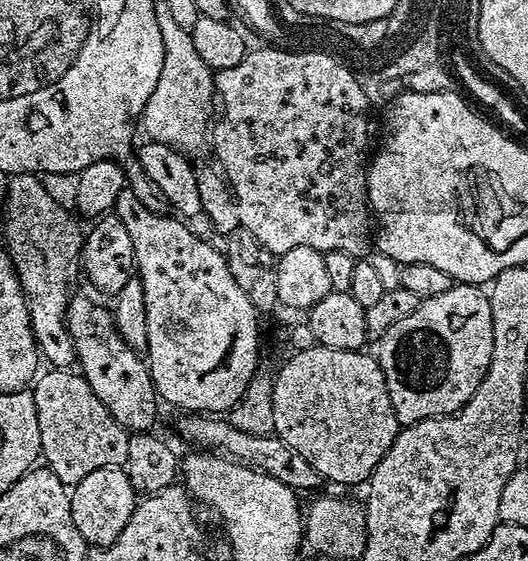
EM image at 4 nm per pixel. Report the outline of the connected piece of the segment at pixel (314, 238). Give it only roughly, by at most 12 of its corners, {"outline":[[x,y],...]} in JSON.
{"outline":[[304,51],[217,70],[240,224],[369,257],[370,101]]}

